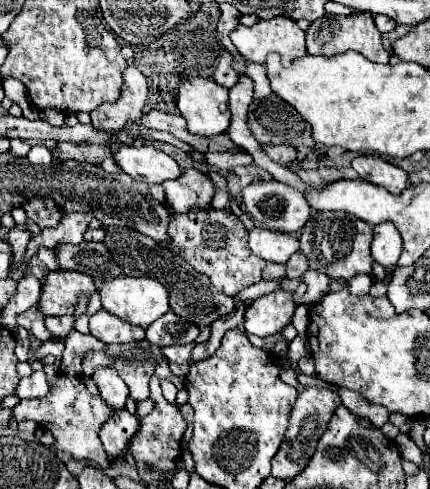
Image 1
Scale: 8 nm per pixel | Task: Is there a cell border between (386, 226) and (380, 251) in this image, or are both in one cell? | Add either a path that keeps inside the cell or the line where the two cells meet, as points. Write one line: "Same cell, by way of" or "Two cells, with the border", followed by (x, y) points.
Same cell, by way of (378, 250)

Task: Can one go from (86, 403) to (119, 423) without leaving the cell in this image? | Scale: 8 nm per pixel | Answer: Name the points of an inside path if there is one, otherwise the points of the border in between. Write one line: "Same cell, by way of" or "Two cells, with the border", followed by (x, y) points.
Two cells, with the border (110, 464), (105, 450), (102, 448), (99, 433), (102, 426), (112, 416), (112, 410)

